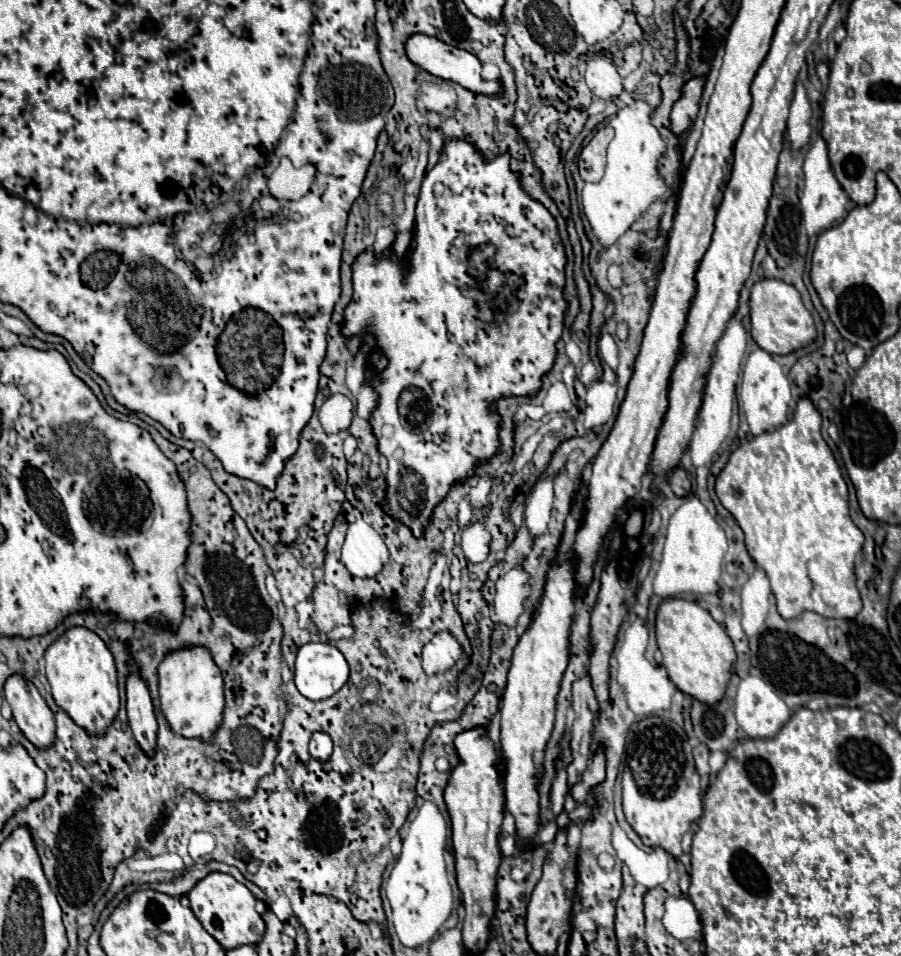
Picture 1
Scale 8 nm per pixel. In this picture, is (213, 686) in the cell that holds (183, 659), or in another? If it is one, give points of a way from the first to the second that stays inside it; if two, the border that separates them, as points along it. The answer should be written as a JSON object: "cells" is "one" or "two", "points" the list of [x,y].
{"cells":"one","points":[[199,669]]}

